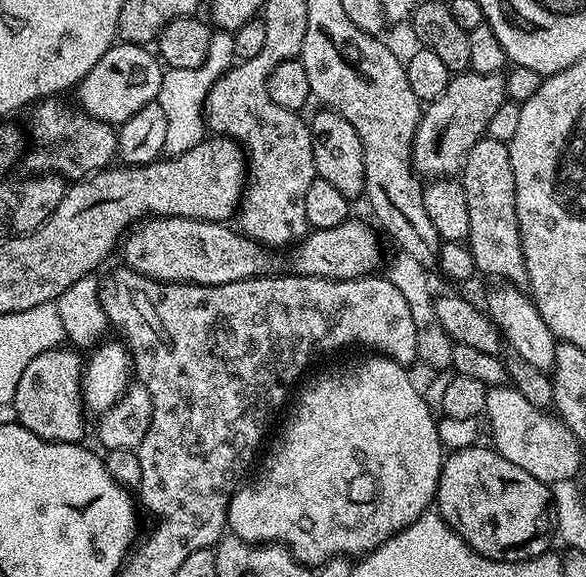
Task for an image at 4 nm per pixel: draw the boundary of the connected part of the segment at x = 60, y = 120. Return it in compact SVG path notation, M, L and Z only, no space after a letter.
M48 98L31 109L31 171L36 174L55 174L63 176L65 181L75 182L109 167L118 156L117 129L104 120L96 120L79 107L71 108L58 101L56 98Z

